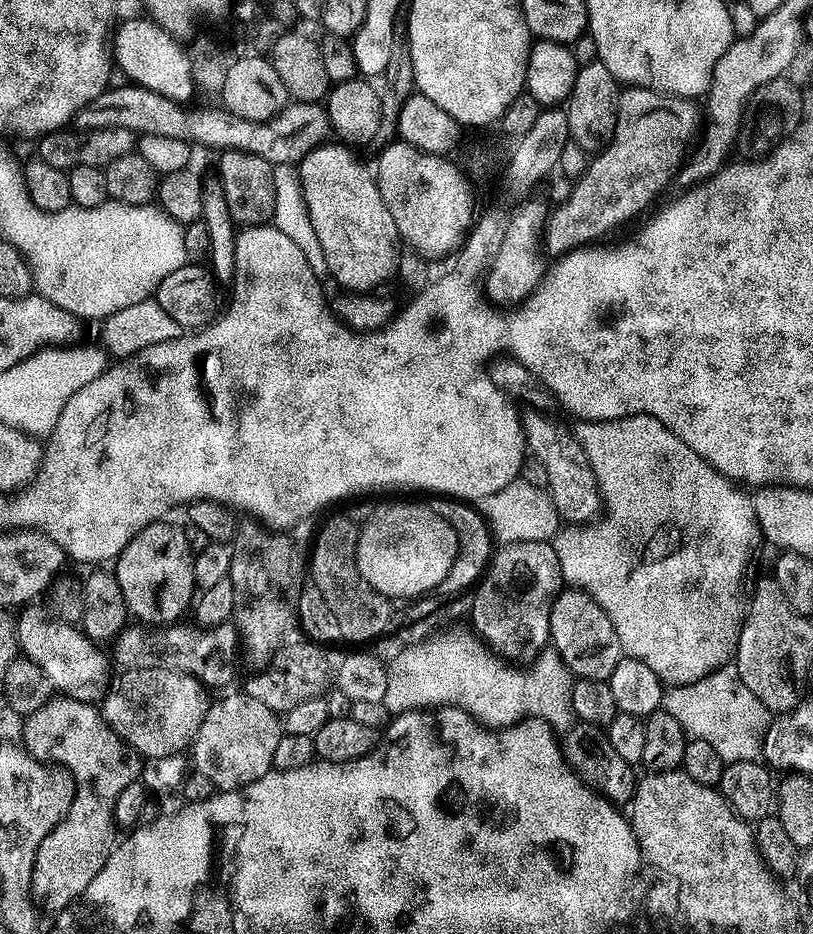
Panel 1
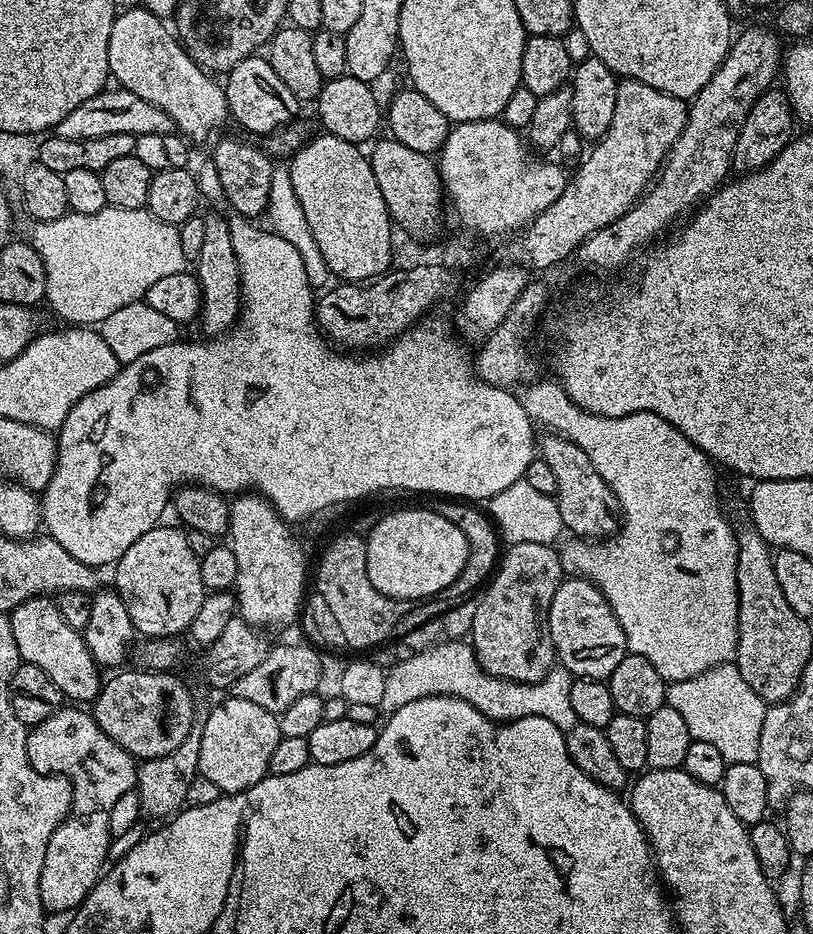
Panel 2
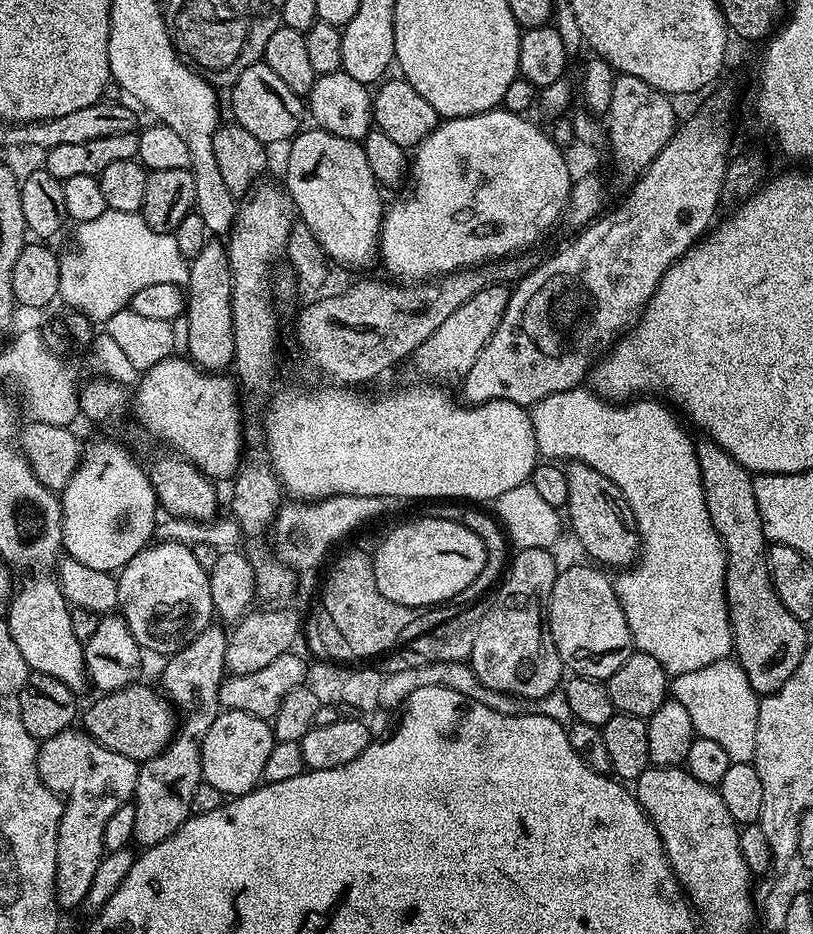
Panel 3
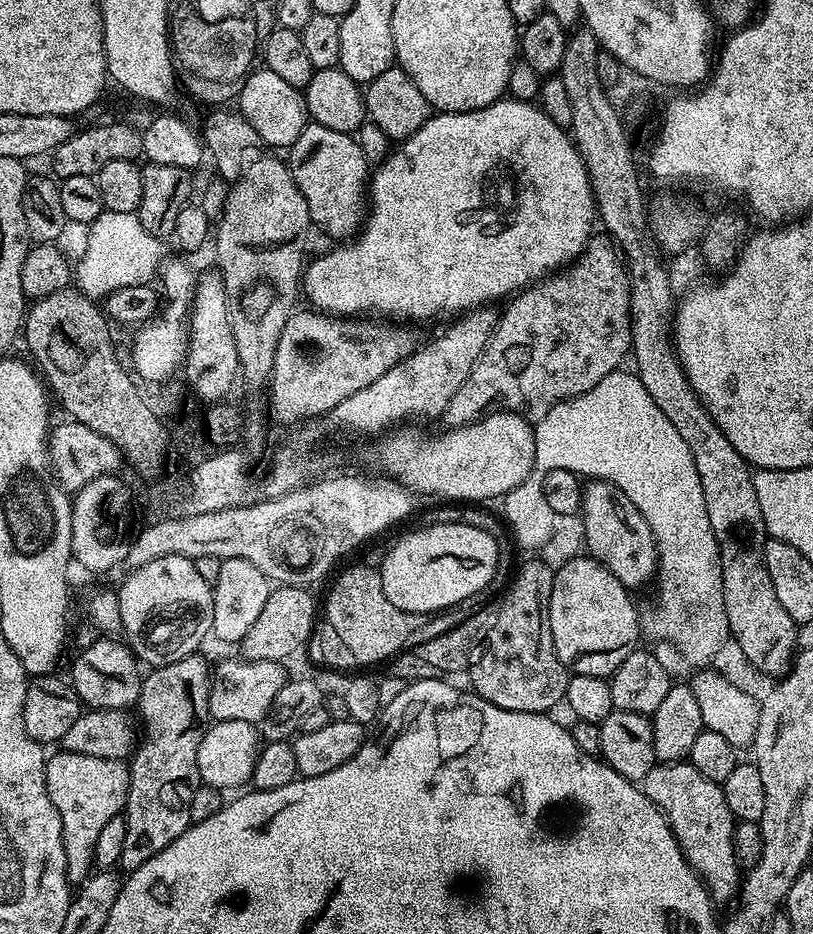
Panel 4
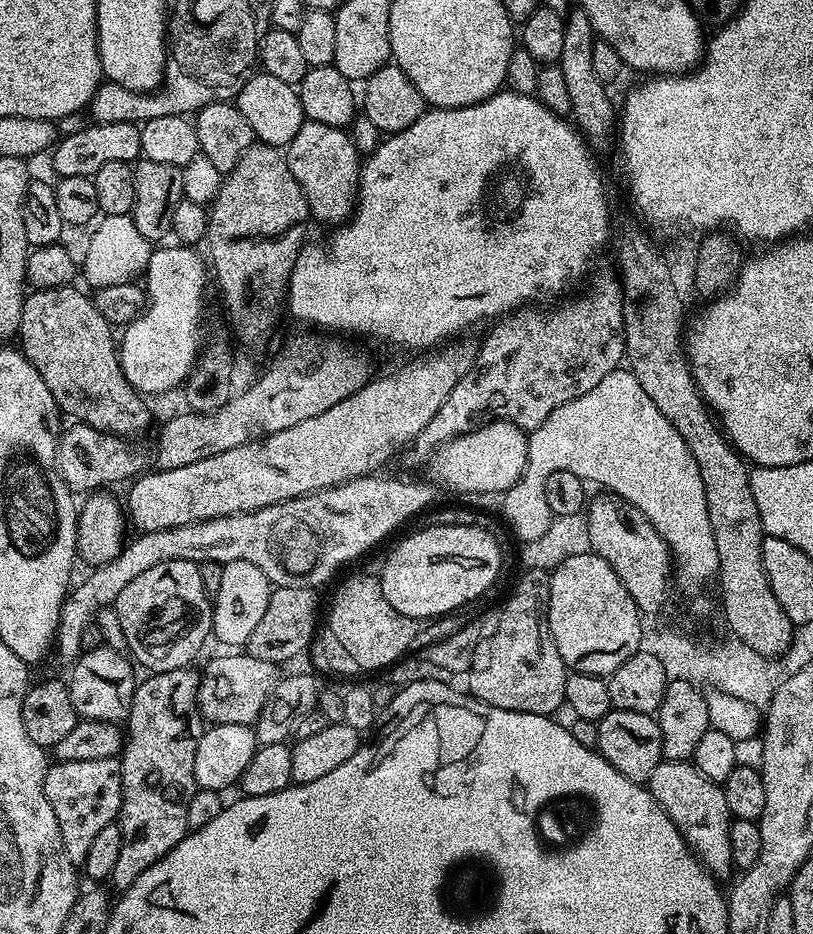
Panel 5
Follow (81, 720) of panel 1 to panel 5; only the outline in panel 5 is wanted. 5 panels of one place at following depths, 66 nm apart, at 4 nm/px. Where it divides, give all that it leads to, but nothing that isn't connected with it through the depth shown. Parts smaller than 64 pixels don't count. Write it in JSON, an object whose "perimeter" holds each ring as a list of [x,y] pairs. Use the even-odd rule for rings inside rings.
{"perimeter":[[[119,759],[49,763],[48,773],[44,775],[44,793],[54,810],[54,818],[58,818],[61,849],[74,866],[83,865],[94,837],[120,815],[122,782]]]}

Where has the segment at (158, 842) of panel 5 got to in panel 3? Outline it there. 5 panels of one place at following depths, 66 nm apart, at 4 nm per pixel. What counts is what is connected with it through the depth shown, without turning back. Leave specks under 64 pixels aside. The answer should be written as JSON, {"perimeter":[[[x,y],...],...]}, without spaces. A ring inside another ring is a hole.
{"perimeter":[[[216,622],[209,624],[208,628],[202,630],[202,634],[198,634],[192,639],[182,651],[173,652],[171,656],[167,657],[165,664],[168,665],[165,666],[164,673],[160,676],[160,684],[164,687],[160,687],[163,695],[171,701],[180,717],[175,736],[169,744],[157,756],[140,764],[134,797],[136,813],[134,814],[132,839],[137,845],[140,843],[141,849],[152,848],[158,842],[170,838],[170,834],[174,834],[174,830],[178,830],[188,820],[189,816],[193,815],[194,790],[198,790],[198,786],[202,782],[202,742],[206,738],[206,730],[210,730],[214,718],[222,711],[220,682],[226,676],[224,655],[226,654],[229,633],[223,632],[219,626],[221,627]]]}

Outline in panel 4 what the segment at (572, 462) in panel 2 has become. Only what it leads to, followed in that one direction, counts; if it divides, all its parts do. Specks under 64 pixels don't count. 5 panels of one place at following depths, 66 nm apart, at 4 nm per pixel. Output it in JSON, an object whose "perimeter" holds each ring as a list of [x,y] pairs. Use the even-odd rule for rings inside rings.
{"perimeter":[[[592,478],[583,485],[584,497],[580,512],[584,521],[584,545],[587,555],[598,561],[618,582],[622,582],[625,588],[636,590],[639,584],[644,584],[653,579],[656,574],[656,539],[652,537],[650,526],[646,518],[626,498],[622,490],[618,490],[609,480]]]}

